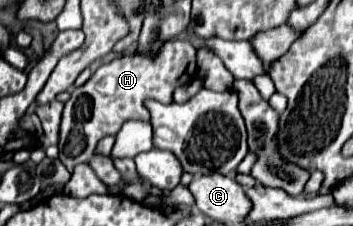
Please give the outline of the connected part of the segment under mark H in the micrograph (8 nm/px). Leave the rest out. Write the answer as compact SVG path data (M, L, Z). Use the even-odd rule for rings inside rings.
M167 41L155 57L139 57L139 53L125 53L101 65L85 85L77 87L63 109L59 133L59 159L71 171L77 163L87 163L95 153L99 139L117 135L121 125L129 119L149 121L145 107L147 99L171 103L173 91L197 75L197 49L189 41Z

